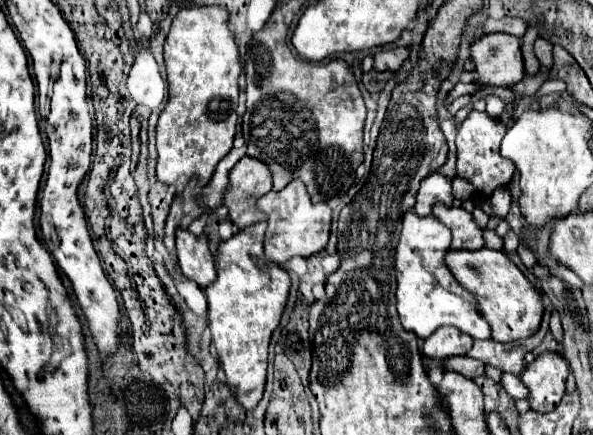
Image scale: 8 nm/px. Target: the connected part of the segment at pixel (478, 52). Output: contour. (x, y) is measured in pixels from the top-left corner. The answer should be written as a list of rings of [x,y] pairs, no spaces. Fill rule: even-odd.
[[[490,33],[472,45],[476,83],[484,87],[508,87],[524,77],[520,39],[508,33]]]

